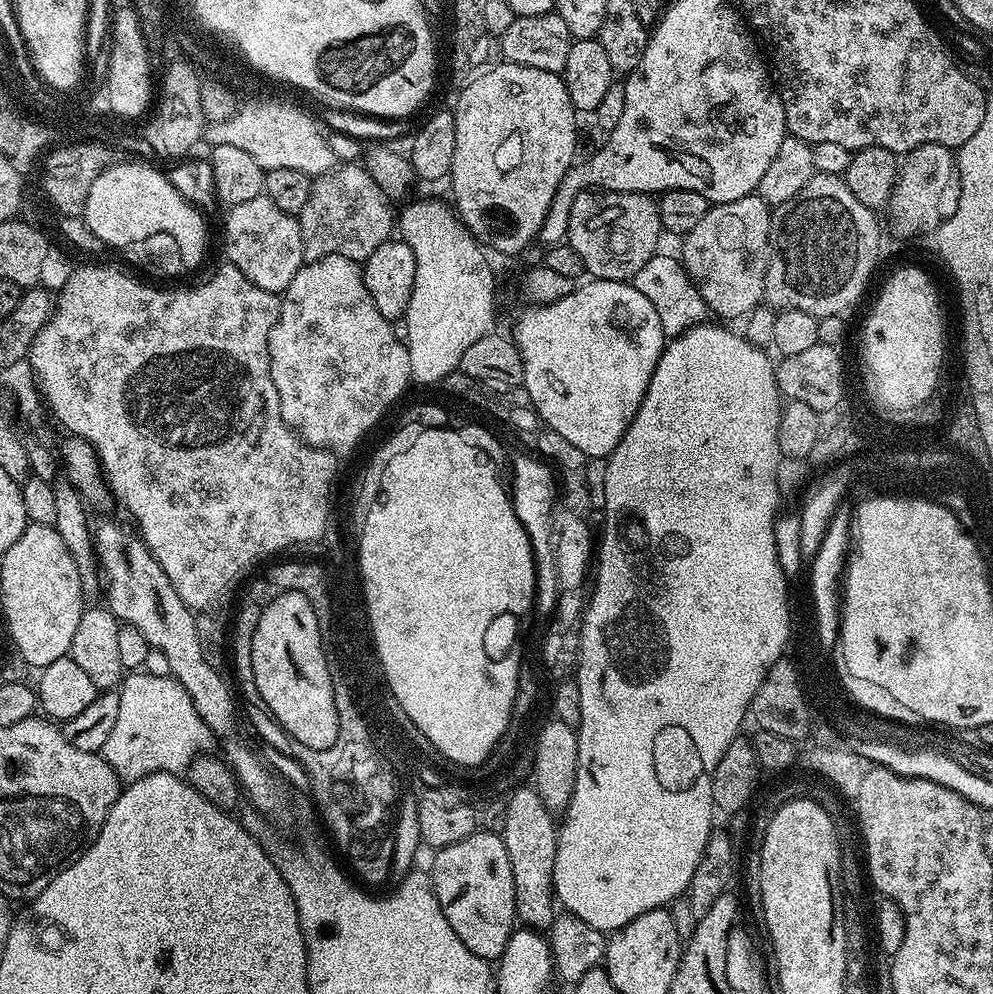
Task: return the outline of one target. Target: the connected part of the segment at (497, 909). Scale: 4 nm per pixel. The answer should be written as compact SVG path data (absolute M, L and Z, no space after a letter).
M477 830L470 838L462 838L462 842L454 842L454 846L441 848L433 856L436 857L432 860L430 875L434 894L438 898L438 906L442 906L442 914L446 914L446 922L450 922L454 934L462 938L466 950L478 954L483 960L499 961L518 924L514 898L514 874L510 870L510 858L506 854L503 835Z

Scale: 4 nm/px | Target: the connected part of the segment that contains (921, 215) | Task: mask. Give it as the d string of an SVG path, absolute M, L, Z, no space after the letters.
M923 144L899 161L896 184L888 200L888 224L896 236L916 236L919 232L935 233L954 210L958 210L960 175L953 149L941 144Z

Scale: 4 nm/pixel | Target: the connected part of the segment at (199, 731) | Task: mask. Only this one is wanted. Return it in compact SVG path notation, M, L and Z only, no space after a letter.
M143 670L125 675L119 685L118 718L106 739L102 755L121 781L131 782L155 772L183 773L195 756L214 743L211 729L194 710L190 694L171 675L155 677Z

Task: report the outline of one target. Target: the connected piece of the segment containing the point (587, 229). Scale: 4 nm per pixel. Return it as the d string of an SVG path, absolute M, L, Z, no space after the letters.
M600 190L600 200L596 200L596 204L592 204L592 208L596 208L596 212L592 212L592 216L588 216L588 220L600 220L600 224L566 224L566 243L574 249L578 254L578 258L582 258L584 263L584 271L589 277L597 280L622 280L631 281L634 274L638 274L638 270L642 270L642 266L646 266L646 262L650 262L652 256L657 255L660 244L660 236L662 237L662 229L660 224L624 224L624 193L609 192Z

